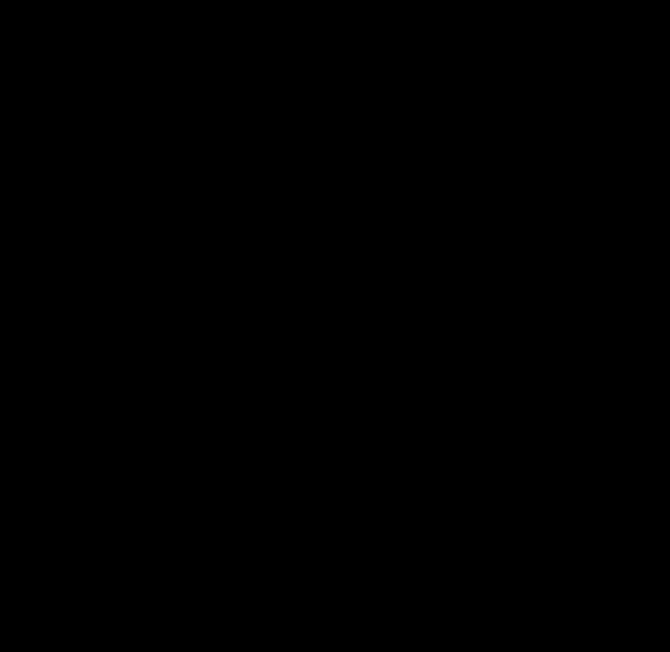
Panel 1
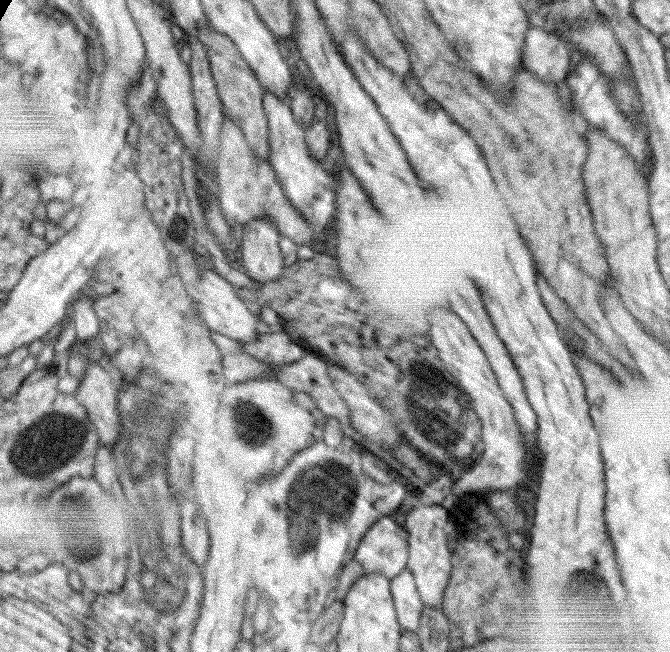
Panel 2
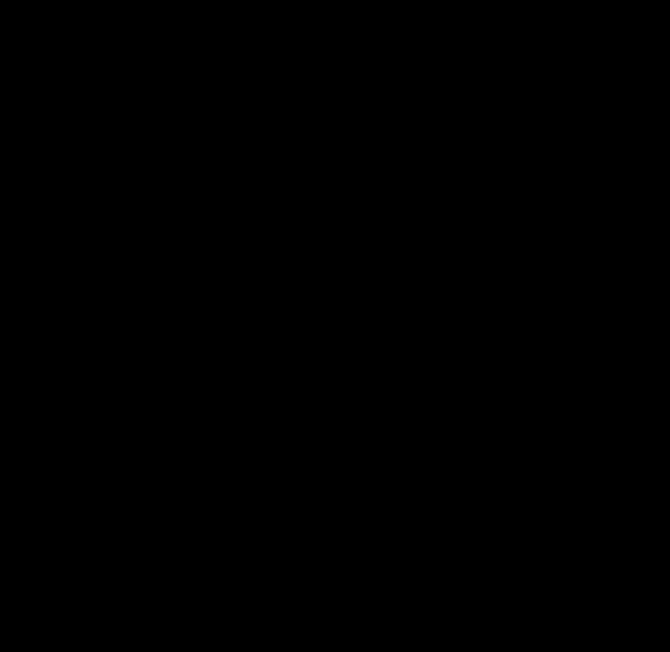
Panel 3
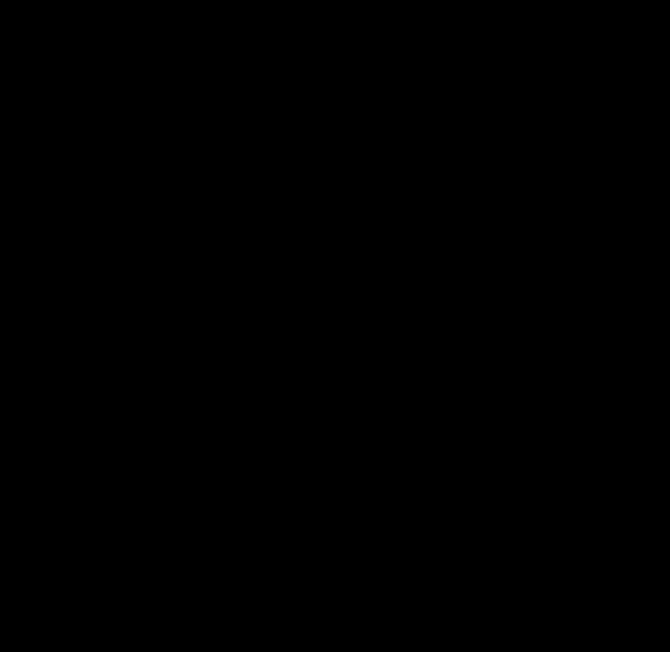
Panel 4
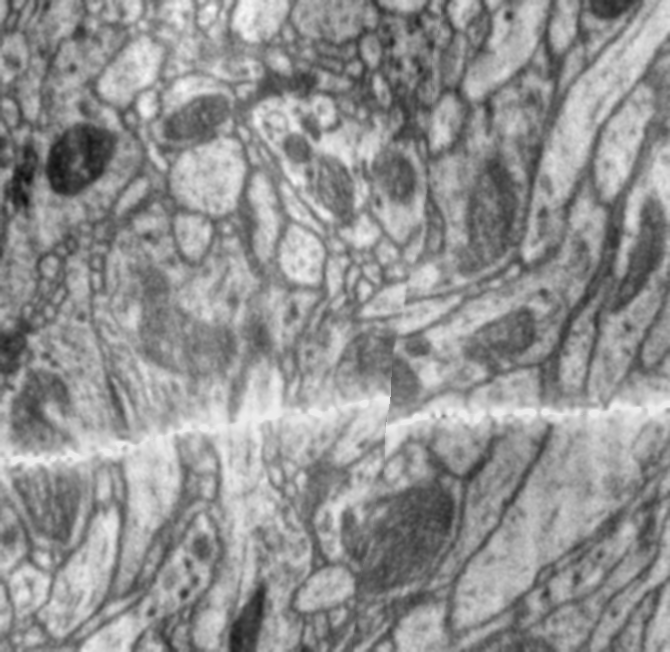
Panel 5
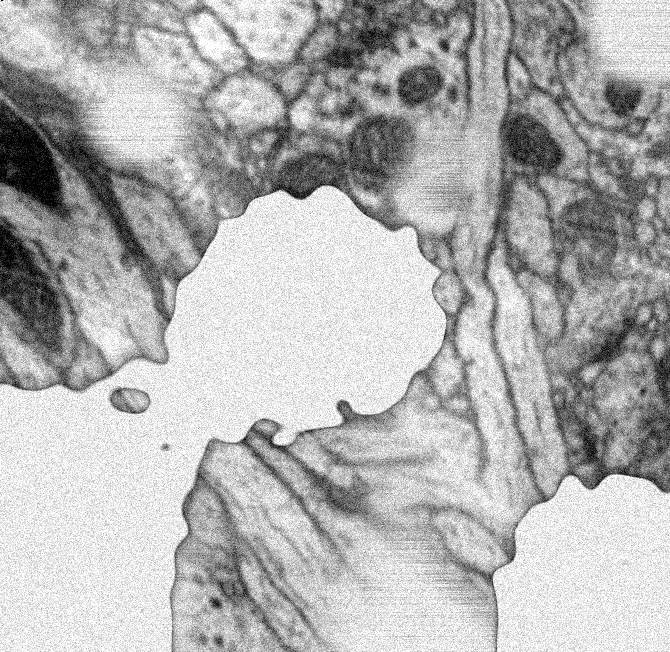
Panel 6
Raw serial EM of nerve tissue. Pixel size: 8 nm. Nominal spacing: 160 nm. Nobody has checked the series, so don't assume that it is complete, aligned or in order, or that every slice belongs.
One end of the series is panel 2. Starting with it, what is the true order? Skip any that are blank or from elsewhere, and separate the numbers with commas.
2, 6, 5

